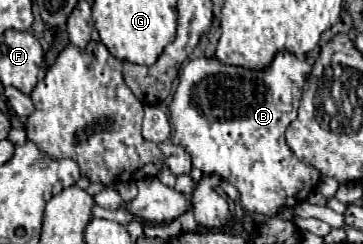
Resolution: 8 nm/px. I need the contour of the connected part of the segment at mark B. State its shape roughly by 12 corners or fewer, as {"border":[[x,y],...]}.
{"border":[[193,58],[169,104],[193,166],[277,216],[321,174],[285,142],[313,64]]}

